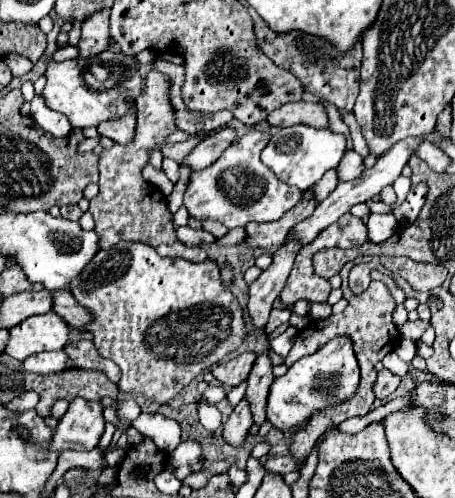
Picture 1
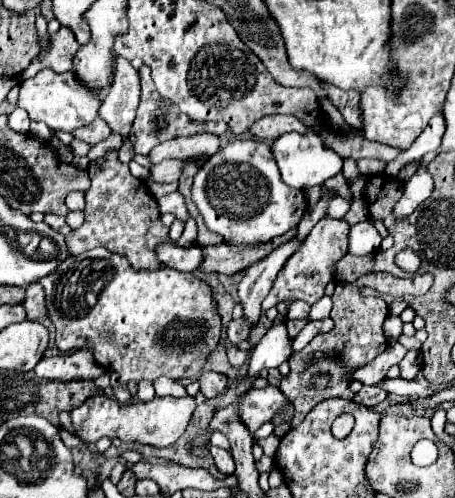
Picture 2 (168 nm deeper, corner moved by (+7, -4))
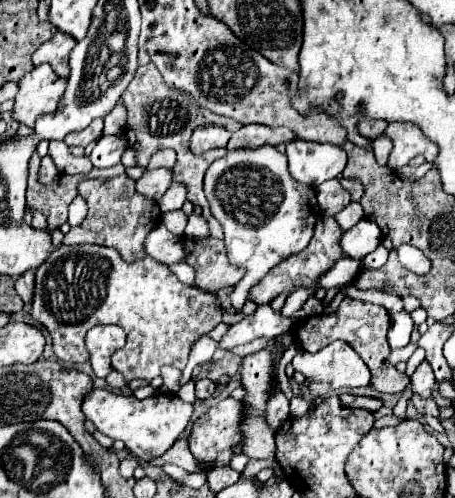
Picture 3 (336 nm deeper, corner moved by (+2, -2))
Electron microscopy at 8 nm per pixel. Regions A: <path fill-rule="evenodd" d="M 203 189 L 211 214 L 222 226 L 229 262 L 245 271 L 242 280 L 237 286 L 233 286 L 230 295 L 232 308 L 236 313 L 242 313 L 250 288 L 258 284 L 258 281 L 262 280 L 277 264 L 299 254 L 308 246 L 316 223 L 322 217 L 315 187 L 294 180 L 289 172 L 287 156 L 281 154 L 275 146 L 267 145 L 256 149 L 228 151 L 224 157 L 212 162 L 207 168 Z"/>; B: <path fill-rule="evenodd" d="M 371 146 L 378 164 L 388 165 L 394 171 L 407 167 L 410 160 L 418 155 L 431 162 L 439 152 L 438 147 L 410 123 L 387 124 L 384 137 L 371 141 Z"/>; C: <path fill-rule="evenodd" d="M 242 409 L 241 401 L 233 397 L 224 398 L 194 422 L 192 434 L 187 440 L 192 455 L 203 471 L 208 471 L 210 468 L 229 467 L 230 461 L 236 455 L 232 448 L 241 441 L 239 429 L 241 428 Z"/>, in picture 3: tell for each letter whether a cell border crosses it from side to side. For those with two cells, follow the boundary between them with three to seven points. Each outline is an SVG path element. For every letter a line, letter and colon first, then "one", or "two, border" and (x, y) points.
A: one
B: two, border (385, 135), (392, 141), (393, 146), (386, 160), (387, 164)
C: one

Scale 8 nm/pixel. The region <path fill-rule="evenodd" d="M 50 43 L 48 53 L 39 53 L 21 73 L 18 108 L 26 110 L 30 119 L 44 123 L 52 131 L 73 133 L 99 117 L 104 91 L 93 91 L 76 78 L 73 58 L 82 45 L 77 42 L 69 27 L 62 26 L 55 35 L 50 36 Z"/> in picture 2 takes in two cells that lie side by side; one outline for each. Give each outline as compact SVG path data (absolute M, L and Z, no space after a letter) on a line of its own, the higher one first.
M62 26L55 35L50 36L50 43L48 53L39 53L28 68L21 73L21 79L32 78L44 68L60 73L74 69L73 58L82 45L77 42L72 30Z
M44 68L32 78L19 80L18 108L26 110L30 119L42 122L52 131L73 133L77 128L89 125L99 117L99 108L103 103L103 90L93 91L76 78L74 69L67 72L55 72Z

